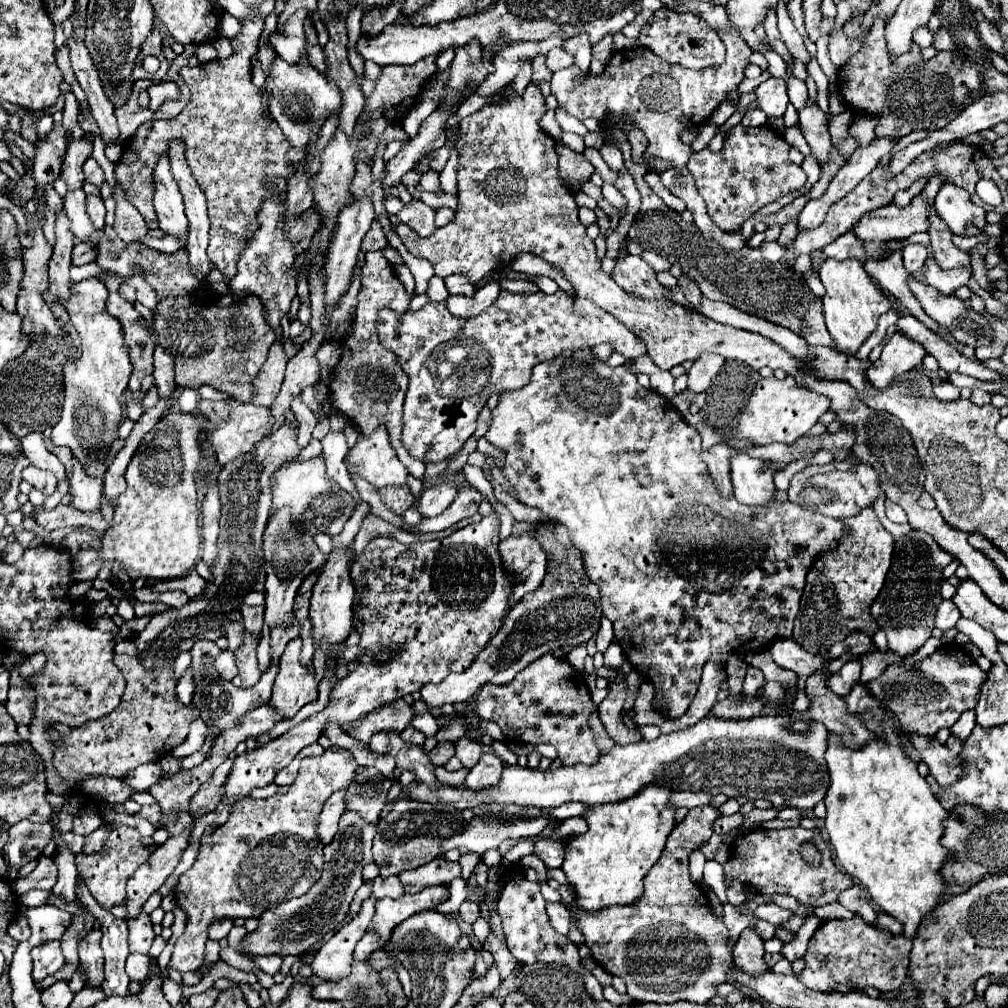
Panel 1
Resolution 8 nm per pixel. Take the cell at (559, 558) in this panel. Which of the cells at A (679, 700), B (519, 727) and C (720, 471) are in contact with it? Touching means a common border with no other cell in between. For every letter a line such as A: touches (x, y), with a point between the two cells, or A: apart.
A: touches (582, 560)
B: touches (513, 678)
C: apart

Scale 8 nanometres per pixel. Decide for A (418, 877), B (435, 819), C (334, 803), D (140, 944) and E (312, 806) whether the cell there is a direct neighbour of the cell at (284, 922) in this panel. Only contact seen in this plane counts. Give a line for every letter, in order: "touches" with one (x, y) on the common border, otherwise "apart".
A: apart
B: touches (371, 843)
C: touches (331, 839)
D: apart
E: touches (305, 892)

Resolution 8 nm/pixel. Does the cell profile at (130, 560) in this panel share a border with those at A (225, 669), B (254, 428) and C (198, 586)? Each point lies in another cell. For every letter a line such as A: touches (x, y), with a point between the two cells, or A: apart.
A: apart
B: touches (204, 416)
C: touches (172, 578)

